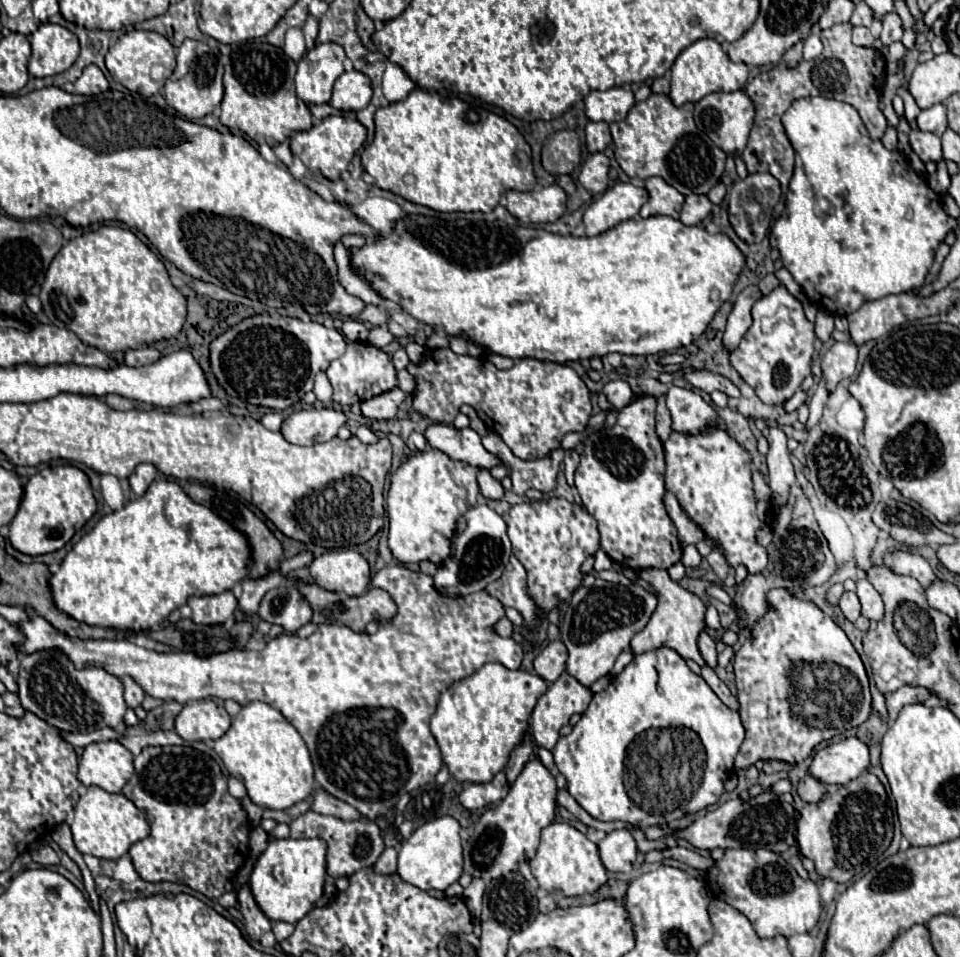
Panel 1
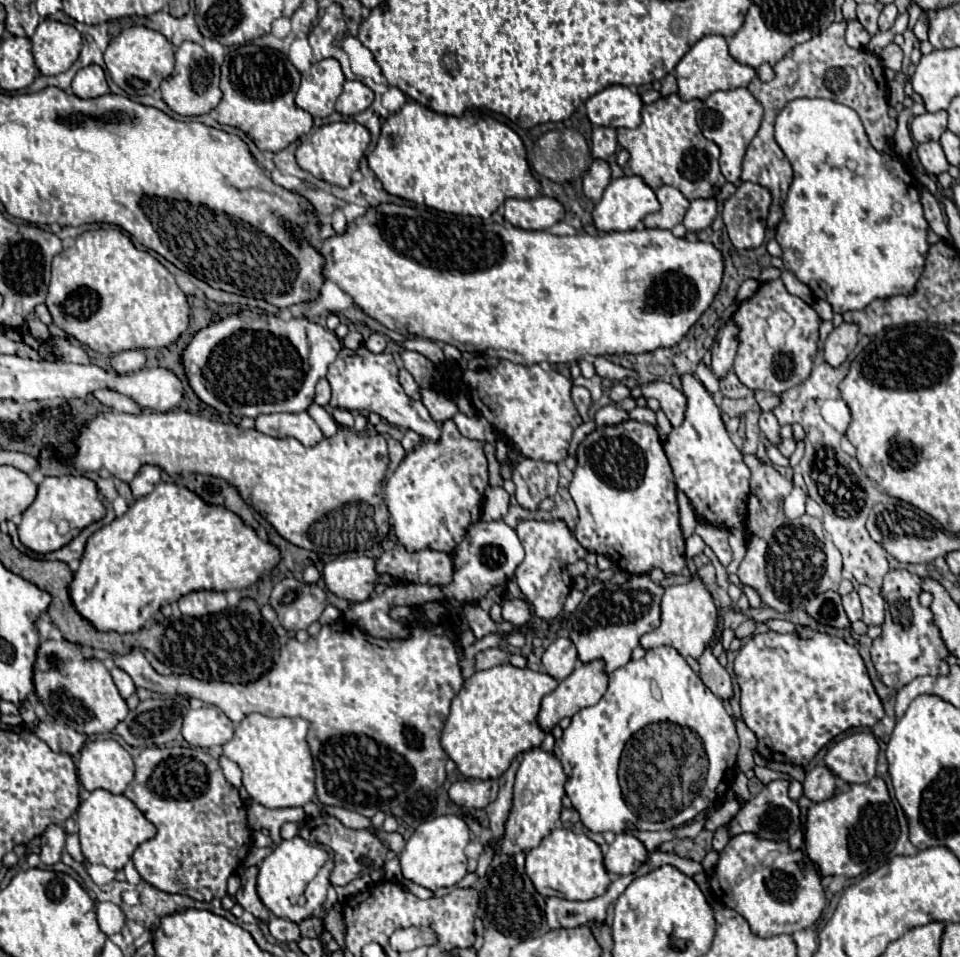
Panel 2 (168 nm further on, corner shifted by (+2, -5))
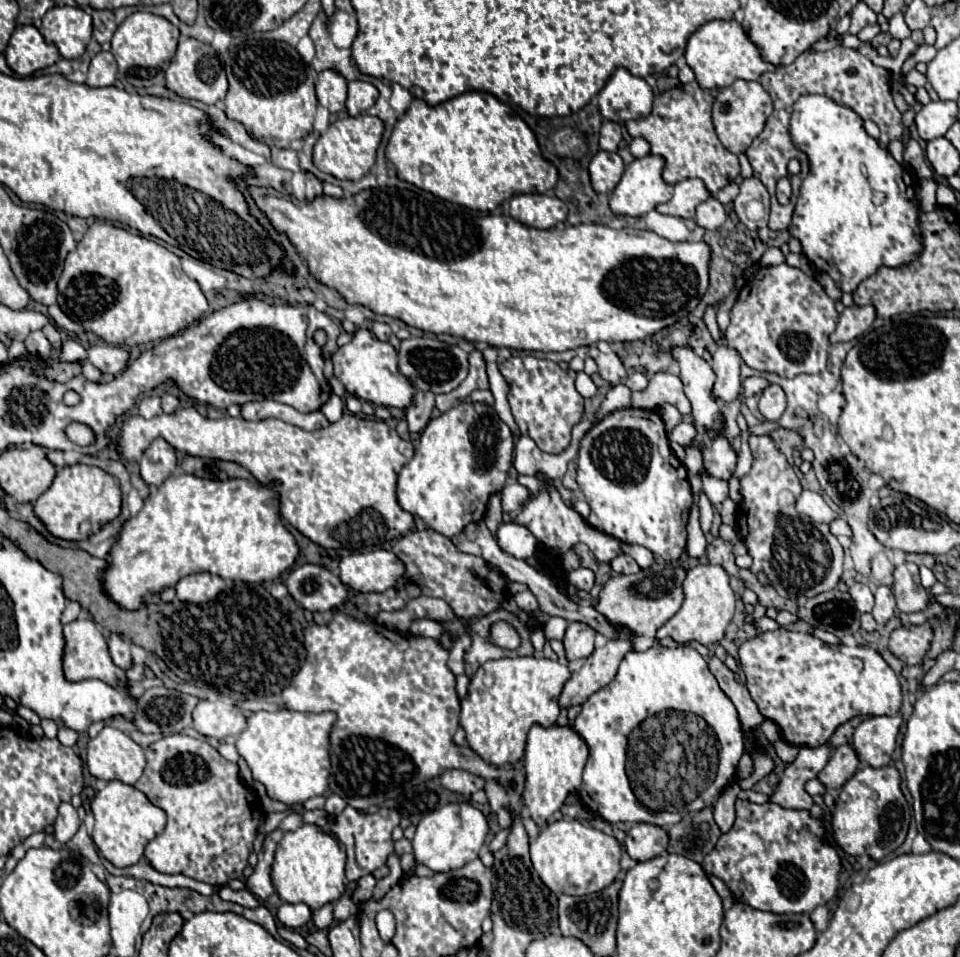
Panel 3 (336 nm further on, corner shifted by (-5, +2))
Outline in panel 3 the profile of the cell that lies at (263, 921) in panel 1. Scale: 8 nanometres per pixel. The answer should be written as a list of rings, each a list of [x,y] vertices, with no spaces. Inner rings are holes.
[[[274,829],[272,833],[268,833],[264,837],[264,843],[262,843],[262,851],[258,853],[258,863],[256,863],[256,869],[254,873],[246,879],[246,887],[250,893],[254,893],[256,897],[260,899],[266,899],[274,893],[274,885],[272,885],[272,877],[270,877],[270,869],[272,869],[272,863],[274,863],[274,851],[276,851],[276,845],[278,841],[282,839],[282,831],[280,829]]]

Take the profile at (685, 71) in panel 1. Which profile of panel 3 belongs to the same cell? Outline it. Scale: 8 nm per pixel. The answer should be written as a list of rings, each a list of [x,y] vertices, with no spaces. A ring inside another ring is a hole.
[[[708,21],[690,39],[686,47],[686,61],[696,73],[696,81],[704,89],[722,89],[732,85],[736,79],[756,81],[762,73],[774,71],[776,65],[762,59],[760,49],[750,41],[744,27],[736,21]]]

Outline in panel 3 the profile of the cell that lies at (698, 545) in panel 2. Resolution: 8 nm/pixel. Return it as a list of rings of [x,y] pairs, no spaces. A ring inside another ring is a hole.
[[[704,493],[698,495],[698,509],[700,509],[700,525],[702,525],[702,531],[708,533],[710,531],[710,525],[712,525],[712,503],[708,501],[708,497]]]

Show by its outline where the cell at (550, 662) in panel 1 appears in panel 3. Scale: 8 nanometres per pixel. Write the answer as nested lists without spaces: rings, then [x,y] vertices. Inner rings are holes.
[[[570,623],[564,635],[564,647],[568,661],[576,661],[588,657],[594,651],[594,637],[596,631],[586,623]]]

